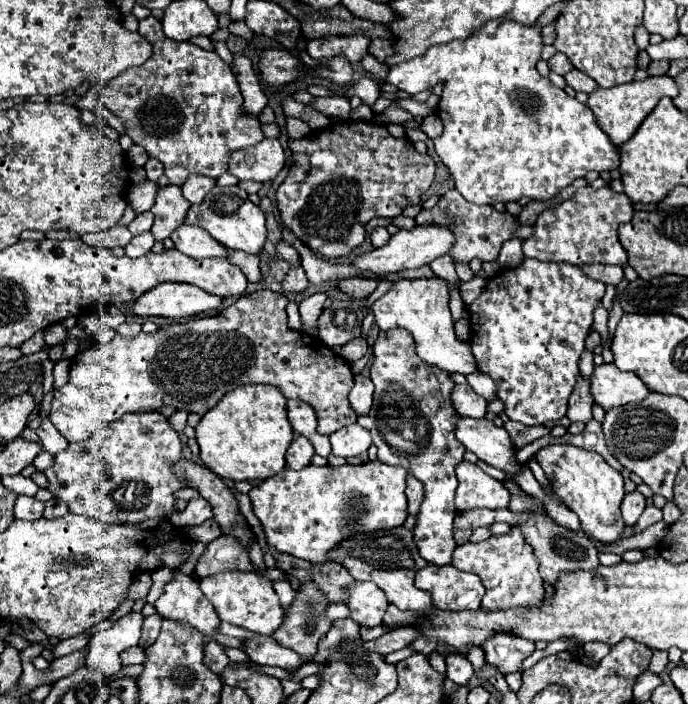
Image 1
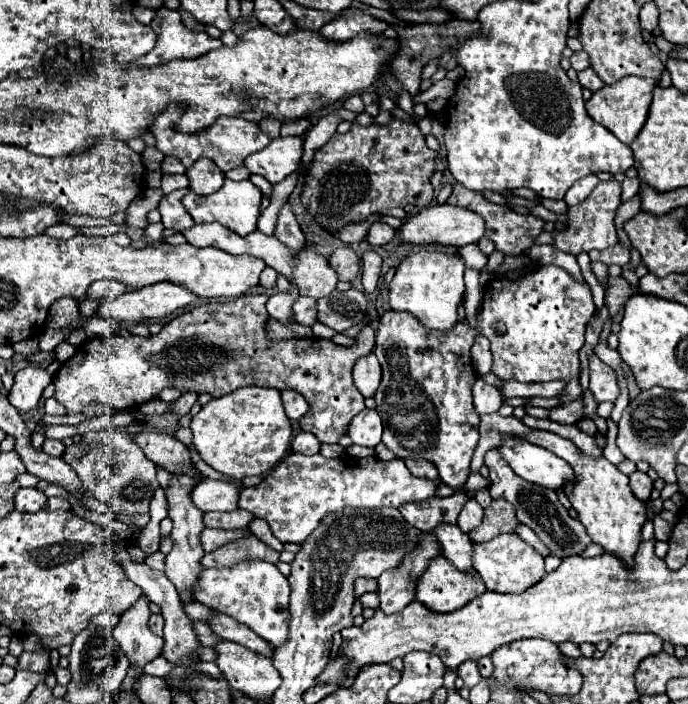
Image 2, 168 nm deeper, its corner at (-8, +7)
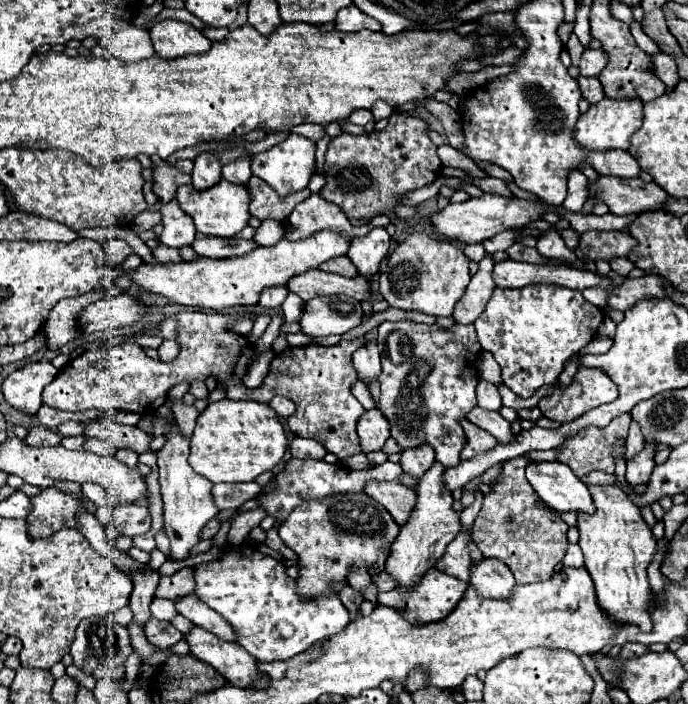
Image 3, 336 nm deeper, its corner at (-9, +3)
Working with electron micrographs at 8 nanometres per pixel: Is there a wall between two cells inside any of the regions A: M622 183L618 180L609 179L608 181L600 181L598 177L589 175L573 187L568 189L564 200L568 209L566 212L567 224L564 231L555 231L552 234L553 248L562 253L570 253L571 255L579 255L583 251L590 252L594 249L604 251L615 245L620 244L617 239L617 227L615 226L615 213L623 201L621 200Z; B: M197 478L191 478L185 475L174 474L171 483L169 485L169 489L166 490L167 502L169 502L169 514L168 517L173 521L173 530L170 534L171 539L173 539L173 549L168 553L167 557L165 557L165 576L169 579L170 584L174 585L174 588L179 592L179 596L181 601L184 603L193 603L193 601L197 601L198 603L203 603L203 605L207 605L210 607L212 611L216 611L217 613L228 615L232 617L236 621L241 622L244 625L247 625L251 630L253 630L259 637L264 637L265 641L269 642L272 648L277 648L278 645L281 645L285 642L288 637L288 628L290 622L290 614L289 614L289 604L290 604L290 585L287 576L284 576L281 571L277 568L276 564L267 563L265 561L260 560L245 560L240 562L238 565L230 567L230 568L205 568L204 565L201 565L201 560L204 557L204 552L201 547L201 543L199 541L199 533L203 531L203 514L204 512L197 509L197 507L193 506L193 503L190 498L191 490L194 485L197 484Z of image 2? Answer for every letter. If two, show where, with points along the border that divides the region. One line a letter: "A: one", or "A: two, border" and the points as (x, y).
A: two, border (599, 181), (585, 198), (579, 203), (568, 207)
B: two, border (206, 568), (199, 577), (198, 588), (195, 592), (196, 599)

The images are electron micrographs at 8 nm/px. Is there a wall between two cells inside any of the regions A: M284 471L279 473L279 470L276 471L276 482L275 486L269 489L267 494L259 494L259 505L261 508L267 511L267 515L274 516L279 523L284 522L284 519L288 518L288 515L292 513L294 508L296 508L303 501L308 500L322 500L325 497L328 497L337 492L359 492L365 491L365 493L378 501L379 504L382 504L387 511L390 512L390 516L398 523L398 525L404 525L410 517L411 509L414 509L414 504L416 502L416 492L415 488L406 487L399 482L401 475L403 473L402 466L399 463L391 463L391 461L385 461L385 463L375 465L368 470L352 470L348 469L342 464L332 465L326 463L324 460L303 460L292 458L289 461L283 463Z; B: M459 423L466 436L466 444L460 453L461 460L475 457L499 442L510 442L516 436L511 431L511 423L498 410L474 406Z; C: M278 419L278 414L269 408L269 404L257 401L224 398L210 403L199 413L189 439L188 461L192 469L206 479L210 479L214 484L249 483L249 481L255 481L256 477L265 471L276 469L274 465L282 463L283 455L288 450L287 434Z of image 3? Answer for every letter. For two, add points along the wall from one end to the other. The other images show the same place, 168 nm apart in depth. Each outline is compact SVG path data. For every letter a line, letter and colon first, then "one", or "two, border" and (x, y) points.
A: two, border (398, 482), (396, 480), (377, 480), (371, 478), (364, 483), (364, 489)
B: two, border (466, 418), (489, 432), (499, 441)
C: one

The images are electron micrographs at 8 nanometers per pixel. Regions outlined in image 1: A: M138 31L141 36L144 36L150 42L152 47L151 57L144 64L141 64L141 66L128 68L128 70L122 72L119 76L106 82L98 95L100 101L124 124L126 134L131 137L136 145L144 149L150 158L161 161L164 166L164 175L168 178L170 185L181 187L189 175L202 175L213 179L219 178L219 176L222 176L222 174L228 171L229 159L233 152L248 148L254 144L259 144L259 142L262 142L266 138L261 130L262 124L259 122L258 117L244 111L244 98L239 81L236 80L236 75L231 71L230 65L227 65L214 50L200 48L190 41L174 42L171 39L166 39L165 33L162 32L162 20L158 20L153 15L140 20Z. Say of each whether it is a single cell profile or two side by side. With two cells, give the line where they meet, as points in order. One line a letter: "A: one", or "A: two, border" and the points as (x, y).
A: one

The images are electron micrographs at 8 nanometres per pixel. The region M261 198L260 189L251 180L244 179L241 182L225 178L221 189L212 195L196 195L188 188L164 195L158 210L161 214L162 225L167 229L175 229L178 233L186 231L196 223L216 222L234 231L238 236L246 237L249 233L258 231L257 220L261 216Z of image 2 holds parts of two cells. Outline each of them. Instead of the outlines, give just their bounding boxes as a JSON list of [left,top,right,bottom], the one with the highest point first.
[[182,178,261,237],[158,188,194,233]]

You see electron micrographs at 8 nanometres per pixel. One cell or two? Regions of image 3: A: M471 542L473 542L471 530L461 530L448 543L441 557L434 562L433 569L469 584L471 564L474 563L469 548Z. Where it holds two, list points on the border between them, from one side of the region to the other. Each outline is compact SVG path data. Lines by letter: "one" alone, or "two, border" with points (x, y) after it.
A: one

